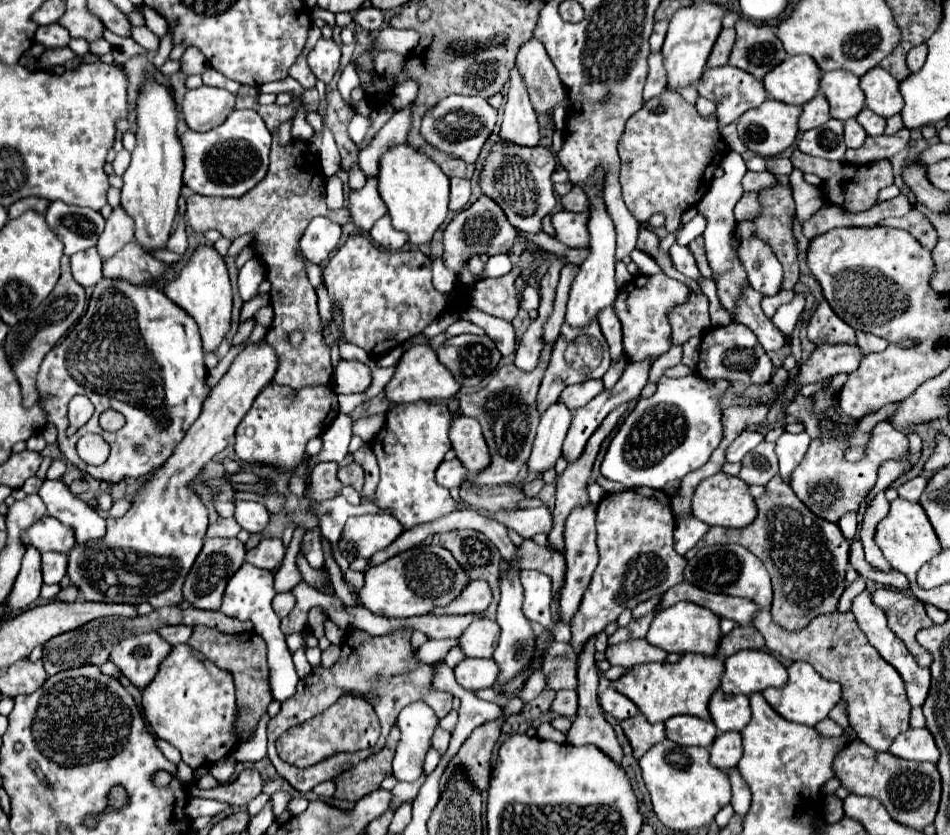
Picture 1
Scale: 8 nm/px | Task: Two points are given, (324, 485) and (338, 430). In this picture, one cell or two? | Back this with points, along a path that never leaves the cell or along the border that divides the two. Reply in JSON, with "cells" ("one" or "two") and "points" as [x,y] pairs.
{"cells":"two","points":[[310,476],[313,472],[313,469],[319,463],[338,463]]}

